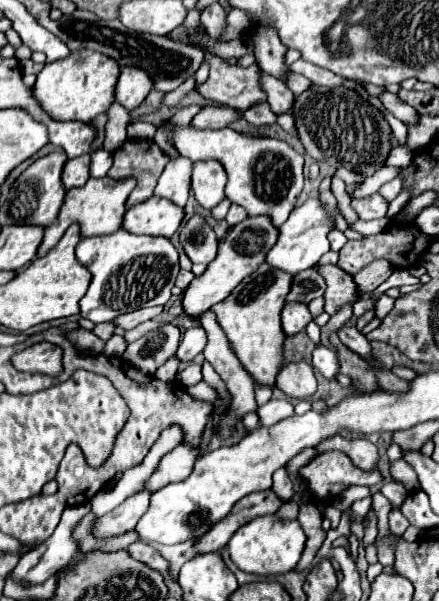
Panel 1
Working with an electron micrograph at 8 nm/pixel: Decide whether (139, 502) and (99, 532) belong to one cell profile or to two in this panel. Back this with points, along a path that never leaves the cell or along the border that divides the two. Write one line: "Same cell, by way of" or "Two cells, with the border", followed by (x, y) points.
Same cell, by way of (120, 519)

